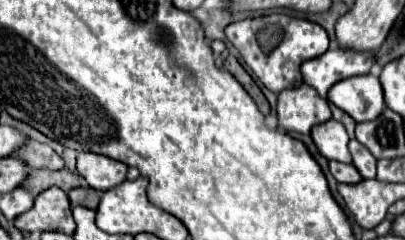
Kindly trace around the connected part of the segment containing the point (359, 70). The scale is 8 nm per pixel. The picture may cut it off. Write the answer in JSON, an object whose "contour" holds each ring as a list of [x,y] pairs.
{"contour":[[[328,50],[318,58],[306,60],[300,68],[302,78],[308,86],[316,88],[316,92],[326,98],[326,92],[330,86],[336,82],[358,76],[358,74],[368,74],[374,64],[372,52],[370,54],[356,54],[354,50]]]}

